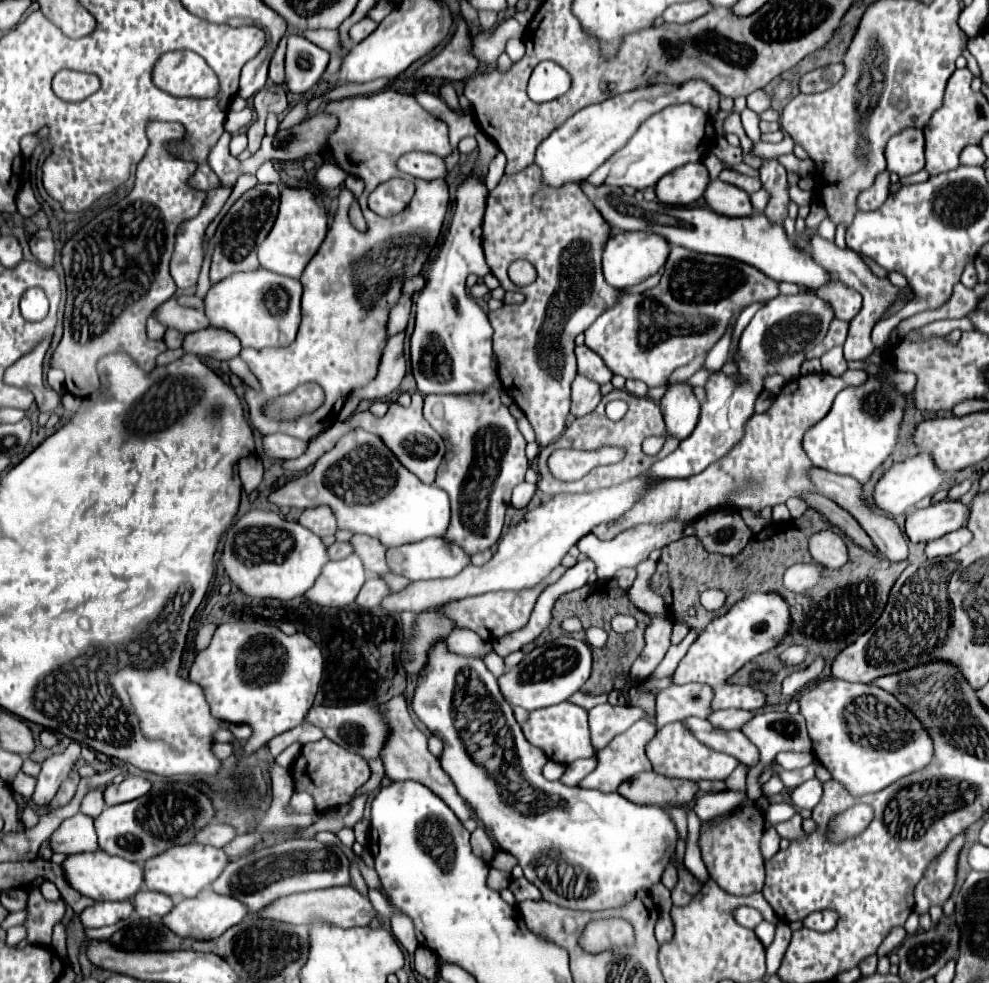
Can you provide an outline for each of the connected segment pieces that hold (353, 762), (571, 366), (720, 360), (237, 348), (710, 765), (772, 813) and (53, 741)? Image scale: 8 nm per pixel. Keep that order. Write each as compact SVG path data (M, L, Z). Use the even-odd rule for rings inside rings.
M321 738L319 742L305 744L301 750L301 756L295 760L295 764L291 768L295 792L309 792L315 800L317 812L335 810L343 804L349 804L355 790L361 788L369 780L369 776L371 776L371 770L359 754L353 754L353 752L341 748L339 744L331 742L329 738Z
M537 164L527 166L525 170L503 176L495 190L489 192L487 198L487 210L483 220L483 250L487 258L487 266L497 276L501 286L505 290L515 290L525 294L523 304L511 304L501 306L495 312L487 312L487 318L493 326L493 352L497 356L497 374L501 380L503 390L515 400L515 404L523 410L527 420L531 422L537 444L549 446L555 442L565 426L569 416L569 404L571 404L571 382L575 380L575 336L579 332L585 332L603 310L613 308L621 294L625 292L643 292L647 288L653 288L659 282L659 274L651 276L649 280L641 282L639 286L631 286L629 290L615 290L613 286L607 286L601 270L601 254L611 236L611 226L607 220L599 214L599 210L593 206L593 202L583 194L579 184L563 184L559 188L543 186L541 168ZM515 260L529 260L537 268L537 280L529 286L515 286L509 276L507 268Z
M735 315L731 319L727 330L725 330L725 334L723 334L723 338L719 338L719 342L717 342L717 344L713 346L713 350L709 352L703 368L709 368L709 370L717 372L717 370L721 370L721 366L727 362L727 358L729 358L729 346L731 346L731 334L733 334L734 325L738 316L739 315Z
M203 328L183 336L183 346L187 354L209 356L215 360L231 360L241 352L241 342L227 330L221 328Z
M681 722L667 724L661 730L657 730L655 738L647 744L647 758L651 760L653 770L657 774L683 780L723 780L739 766L739 760L735 760L731 754L715 752L699 744L699 740L693 734L689 734Z
M774 803L768 807L766 819L772 824L787 821L796 814L796 810L792 804L789 803Z
M41 730L39 732L39 742L45 746L45 748L53 748L53 746L57 746L59 744L59 736L57 736L57 732L55 730Z

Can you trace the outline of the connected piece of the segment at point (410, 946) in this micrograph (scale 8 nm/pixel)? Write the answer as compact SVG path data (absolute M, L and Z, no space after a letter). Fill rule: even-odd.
M401 912L393 914L391 918L391 928L393 928L393 936L399 940L399 944L409 952L413 954L415 948L417 948L417 938L415 938L415 930L413 930L413 922L403 916Z

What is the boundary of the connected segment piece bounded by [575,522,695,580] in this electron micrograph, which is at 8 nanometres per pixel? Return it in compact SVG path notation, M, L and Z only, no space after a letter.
M667 522L663 526L637 526L625 532L619 532L613 540L599 540L594 534L585 534L575 546L579 548L583 558L593 560L595 568L597 568L597 576L599 580L609 580L615 576L617 570L621 568L633 568L637 566L641 560L645 560L653 550L667 546L671 540L679 540L683 536L693 536L693 526L685 524L685 522Z

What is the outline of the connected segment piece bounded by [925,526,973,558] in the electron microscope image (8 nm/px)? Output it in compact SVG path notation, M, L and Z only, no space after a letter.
M963 526L943 538L937 538L933 542L927 542L925 546L925 556L927 558L937 558L937 556L951 556L955 552L959 552L959 548L967 546L971 542L973 534Z

